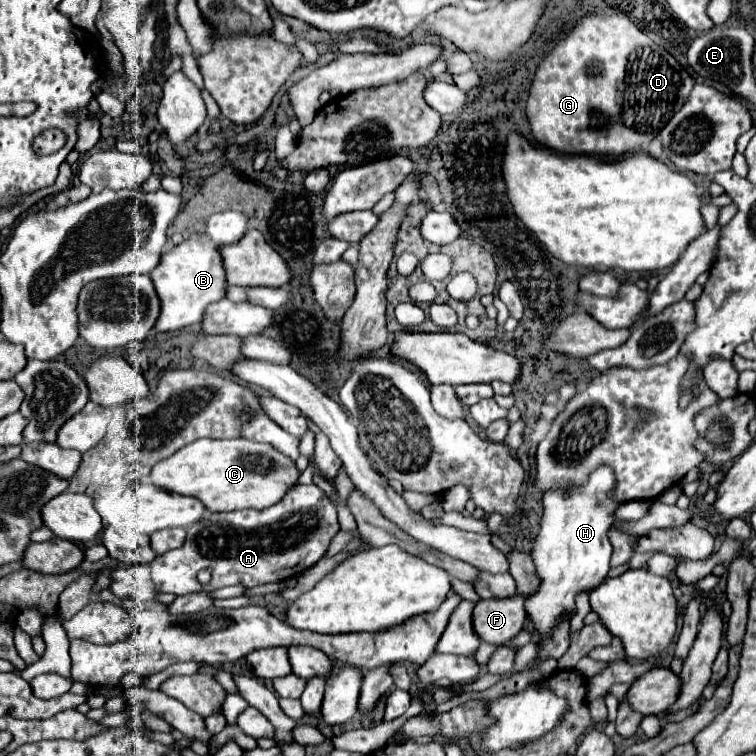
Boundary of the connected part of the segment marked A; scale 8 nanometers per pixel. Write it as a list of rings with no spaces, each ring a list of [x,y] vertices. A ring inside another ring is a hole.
[[[315,483],[299,485],[275,503],[275,507],[265,511],[207,511],[195,527],[187,529],[187,543],[183,543],[179,551],[167,551],[167,555],[159,555],[147,563],[149,577],[155,591],[173,595],[213,591],[227,585],[255,587],[279,583],[289,577],[299,577],[315,565],[329,549],[337,531],[337,509],[327,493]],[[201,569],[211,571],[211,581],[205,585],[197,579]]]

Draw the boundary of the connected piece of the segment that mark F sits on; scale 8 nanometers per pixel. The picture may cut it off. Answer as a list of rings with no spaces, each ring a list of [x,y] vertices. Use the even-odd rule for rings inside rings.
[[[523,595],[507,599],[481,599],[473,615],[473,627],[481,641],[503,645],[515,637],[527,619],[523,603]]]

